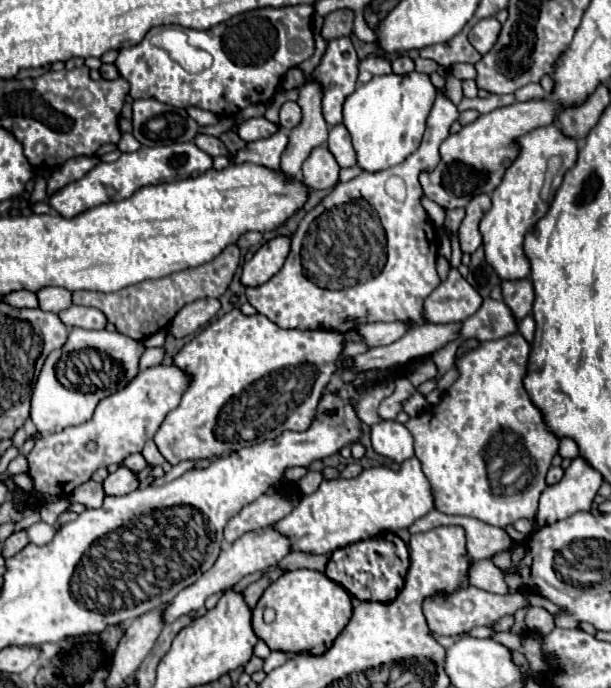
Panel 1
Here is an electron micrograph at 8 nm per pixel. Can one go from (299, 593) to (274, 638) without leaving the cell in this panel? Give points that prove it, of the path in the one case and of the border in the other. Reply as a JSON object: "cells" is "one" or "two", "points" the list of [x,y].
{"cells":"one","points":[[310,610],[302,625]]}

